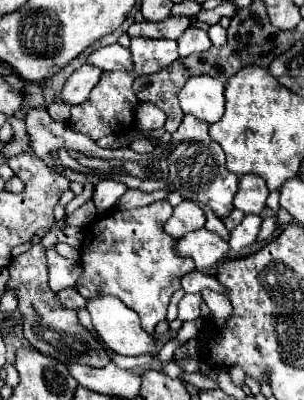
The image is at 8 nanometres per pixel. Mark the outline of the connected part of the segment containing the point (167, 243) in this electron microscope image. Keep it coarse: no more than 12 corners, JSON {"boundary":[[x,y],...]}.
{"boundary":[[166,200],[84,228],[84,298],[108,294],[150,334],[196,268],[162,230]]}

